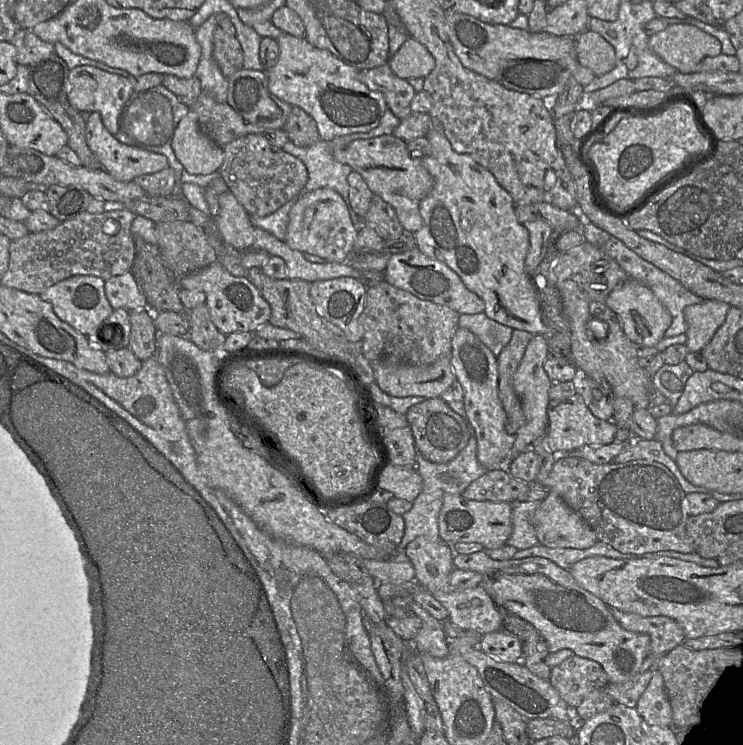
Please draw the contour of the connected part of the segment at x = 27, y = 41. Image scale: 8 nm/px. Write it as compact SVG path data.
M20 29L11 43L17 50L17 64L32 67L55 53L54 44L42 41L32 29Z

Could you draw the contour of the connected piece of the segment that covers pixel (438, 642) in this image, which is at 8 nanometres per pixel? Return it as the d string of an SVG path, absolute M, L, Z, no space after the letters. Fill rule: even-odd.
M415 601L409 608L423 620L422 629L413 640L415 651L428 653L437 658L446 657L449 654L449 638L444 630L443 621L433 617Z

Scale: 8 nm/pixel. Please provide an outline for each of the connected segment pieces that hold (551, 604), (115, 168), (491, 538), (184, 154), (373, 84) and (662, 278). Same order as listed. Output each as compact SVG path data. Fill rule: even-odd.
M485 551L472 554L455 554L453 565L456 569L480 573L483 587L497 607L504 607L510 613L532 624L540 633L549 653L569 649L579 657L597 662L609 678L609 683L625 683L631 680L640 670L645 658L649 655L650 637L647 634L625 630L615 620L610 608L598 597L580 587L570 571L554 562L541 557L523 559L493 560Z
M92 112L86 122L86 141L91 151L102 164L103 169L121 182L130 182L140 175L153 174L169 167L165 155L141 149L117 139L104 126L99 112Z
M446 493L438 524L441 540L450 546L456 543L479 543L485 550L494 550L506 545L513 532L512 508L507 502L474 501L462 495Z
M191 110L179 122L172 148L185 170L192 175L218 171L224 161L224 149L202 132L197 114Z
M388 63L369 70L360 70L358 79L370 90L379 91L385 96L388 108L400 120L411 113L411 101L416 91L407 81L399 78Z
M583 220L582 235L584 236L585 241L599 247L604 253L617 262L629 279L634 279L646 285L654 292L672 317L671 325L666 330L665 337L673 337L686 333L687 323L684 317L684 309L689 305L702 303L704 301L703 298L685 288L679 281L656 267L654 264L641 258L629 249L622 241L595 226L593 223Z

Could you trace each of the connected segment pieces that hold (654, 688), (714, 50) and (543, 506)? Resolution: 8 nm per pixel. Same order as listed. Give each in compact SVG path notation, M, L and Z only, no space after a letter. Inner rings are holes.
M659 671L654 673L635 709L648 724L670 728L671 706Z
M671 24L649 38L649 48L666 63L673 66L677 71L687 74L696 72L698 66L705 58L715 57L722 53L722 44L718 38L690 24Z
M551 490L531 516L531 523L539 544L548 548L584 550L598 541L585 520Z

